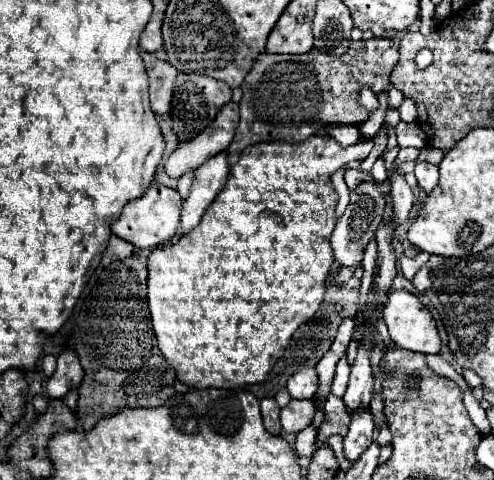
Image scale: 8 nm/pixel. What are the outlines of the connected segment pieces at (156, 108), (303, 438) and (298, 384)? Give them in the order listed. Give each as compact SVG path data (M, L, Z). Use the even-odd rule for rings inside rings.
M143 52L141 54L147 74L149 74L149 96L151 96L151 108L157 114L165 114L171 108L171 96L175 90L175 76L177 70L163 60L157 60L155 54Z
M309 426L309 428L301 430L301 432L297 434L297 438L295 438L293 448L295 448L297 456L301 456L301 458L307 456L307 458L311 458L311 456L315 454L315 428Z
M309 366L299 370L299 374L293 374L287 382L287 390L289 390L291 398L295 398L295 400L313 398L317 392L317 386L319 386L317 372L315 372L315 368L309 368Z

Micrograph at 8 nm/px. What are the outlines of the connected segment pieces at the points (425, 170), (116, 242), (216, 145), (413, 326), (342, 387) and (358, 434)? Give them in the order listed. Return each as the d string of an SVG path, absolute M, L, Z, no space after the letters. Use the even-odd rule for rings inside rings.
M417 162L415 164L415 176L417 176L419 186L425 192L431 192L437 186L437 180L439 180L439 168L431 162Z
M111 236L109 242L107 242L107 248L105 248L105 252L103 252L103 260L101 260L101 264L107 266L107 264L111 264L113 260L121 260L121 258L133 256L135 252L137 252L135 246L131 246L129 242L125 242L125 240L117 238L117 236Z
M229 102L227 106L223 106L223 110L219 110L217 118L209 128L205 128L199 136L179 144L179 148L165 162L165 172L171 178L179 178L181 174L191 172L203 162L207 162L211 156L227 150L237 130L237 124L239 124L239 104Z
M393 290L383 308L383 320L399 348L421 354L437 354L441 350L435 320L415 294Z
M341 358L337 362L337 372L335 372L335 378L333 378L331 392L335 396L343 396L345 390L347 390L347 382L349 382L349 362L347 362L347 358Z
M359 408L351 414L351 426L349 432L345 436L345 456L349 460L357 460L361 456L361 452L371 444L373 440L373 430L375 430L375 422L373 422L373 414L371 408Z

